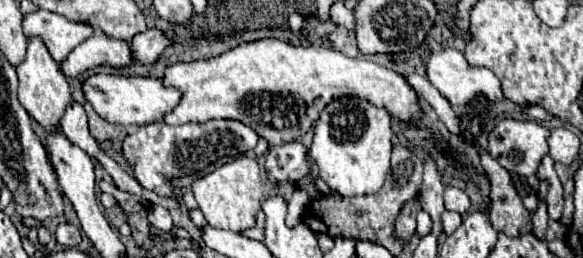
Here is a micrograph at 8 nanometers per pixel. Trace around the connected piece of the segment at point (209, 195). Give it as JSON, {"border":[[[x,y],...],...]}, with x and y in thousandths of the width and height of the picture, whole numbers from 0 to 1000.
{"border":[[[407,605],[396,628],[372,651],[369,667],[355,674],[352,690],[334,698],[331,752],[358,876],[400,891],[400,899],[417,899],[424,884],[434,884],[441,822],[448,814],[448,775],[451,775],[451,705],[448,705],[444,628],[427,605]]]}

